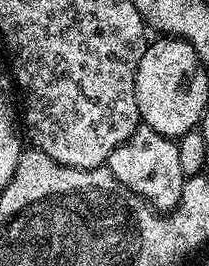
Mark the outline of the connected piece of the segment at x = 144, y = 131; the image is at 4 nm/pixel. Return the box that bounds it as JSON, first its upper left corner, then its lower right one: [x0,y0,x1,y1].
[106,124,185,212]

